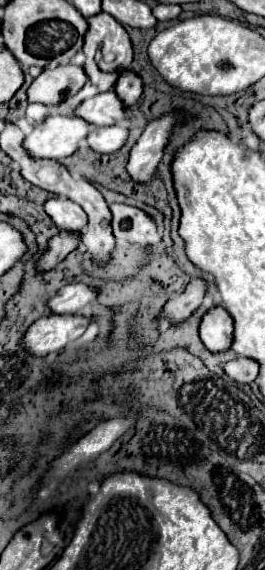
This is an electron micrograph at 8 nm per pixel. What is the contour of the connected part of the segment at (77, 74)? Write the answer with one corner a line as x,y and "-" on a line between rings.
58,65
56,69
44,69
28,87
30,103
54,105
62,99
74,95
88,81
82,67

